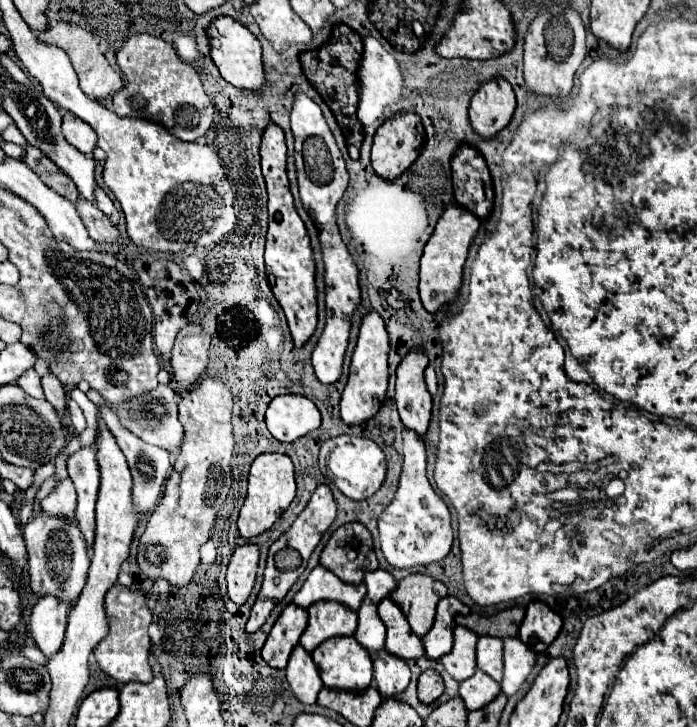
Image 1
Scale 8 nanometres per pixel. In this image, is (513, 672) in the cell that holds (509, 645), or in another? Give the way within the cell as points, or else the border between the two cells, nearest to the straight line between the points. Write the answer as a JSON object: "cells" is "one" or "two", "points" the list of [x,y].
{"cells":"one","points":[[509,659]]}

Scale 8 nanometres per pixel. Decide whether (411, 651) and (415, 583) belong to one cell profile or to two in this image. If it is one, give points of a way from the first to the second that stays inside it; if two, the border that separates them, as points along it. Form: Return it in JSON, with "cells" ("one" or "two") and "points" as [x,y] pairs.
{"cells":"two","points":[[390,597],[401,608],[412,632],[422,639]]}

